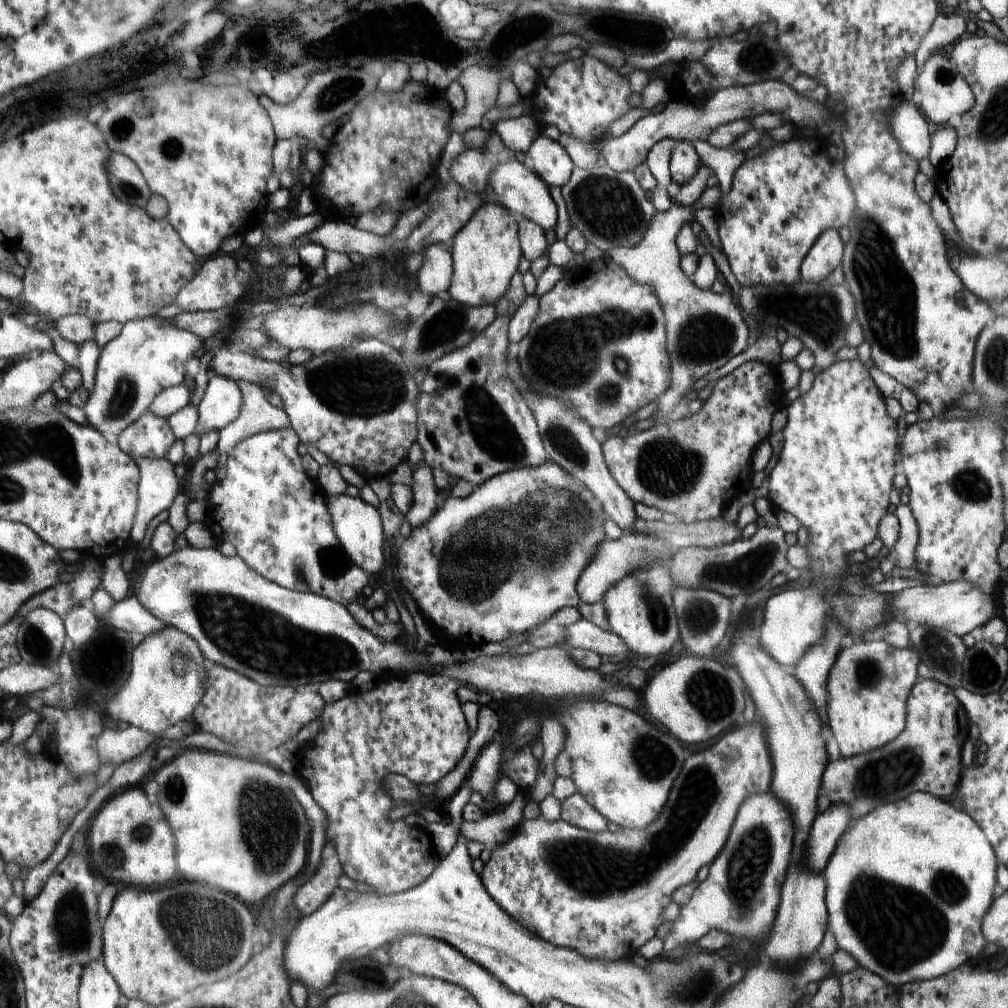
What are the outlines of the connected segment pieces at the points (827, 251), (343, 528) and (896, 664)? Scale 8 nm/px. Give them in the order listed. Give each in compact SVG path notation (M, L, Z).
M828 228L814 242L808 256L802 261L800 267L801 280L810 284L820 284L826 280L826 276L842 262L842 254L845 248L842 240L834 228Z
M336 494L330 496L328 500L330 518L332 518L334 534L345 547L348 556L356 566L361 566L368 574L377 575L384 572L388 562L384 556L384 528L378 510L367 504L360 497L351 497L346 494Z
M856 640L850 648L842 650L837 665L833 667L829 675L829 722L843 758L853 758L867 754L885 745L892 743L906 727L906 704L918 680L918 652L906 648L898 649L896 646L883 641L865 642Z

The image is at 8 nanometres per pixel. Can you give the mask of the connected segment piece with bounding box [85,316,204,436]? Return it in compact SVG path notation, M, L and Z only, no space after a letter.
M160 316L150 317L144 320L127 322L122 332L103 347L103 353L99 362L96 388L91 392L90 402L86 406L88 422L104 434L118 434L129 429L137 420L140 420L154 401L164 390L182 386L186 382L186 376L194 374L194 354L202 348L204 338L196 332L184 330L176 326L173 320L166 320Z

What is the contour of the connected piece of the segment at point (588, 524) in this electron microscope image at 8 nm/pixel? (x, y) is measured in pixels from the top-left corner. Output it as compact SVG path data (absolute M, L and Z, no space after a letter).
M547 460L538 467L508 470L506 473L490 478L483 485L475 486L475 490L468 497L448 498L430 522L416 530L412 529L410 538L404 538L404 541L398 544L397 567L401 586L415 602L425 620L432 627L434 634L441 640L446 640L446 644L443 645L446 649L456 647L462 651L467 646L485 645L488 642L497 643L514 636L514 634L523 634L528 630L534 630L537 625L553 619L555 613L563 607L576 607L576 600L579 600L579 596L576 596L576 582L582 578L582 574L606 538L604 523L607 519L608 514L606 514L601 500L585 486L581 479L557 463Z

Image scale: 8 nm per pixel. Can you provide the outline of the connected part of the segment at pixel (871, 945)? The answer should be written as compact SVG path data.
M921 791L910 794L909 797L894 802L894 804L883 805L872 813L865 815L862 819L853 822L841 837L822 873L826 886L825 902L828 904L828 924L836 939L837 949L850 954L856 960L858 966L880 976L885 982L900 988L910 982L938 978L946 972L950 972L952 968L960 966L962 962L966 962L970 956L978 954L986 944L980 928L984 916L990 910L990 904L994 900L996 868L998 868L997 854L989 841L990 834L986 834L986 830L982 830L982 826L978 826L972 816L965 814L962 809L956 810L952 804L948 804L948 800Z

